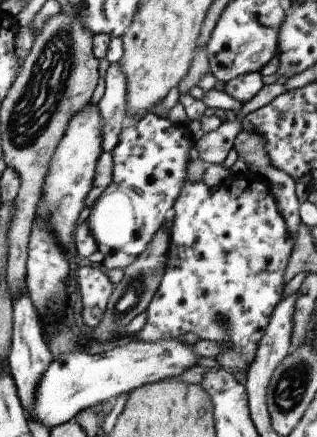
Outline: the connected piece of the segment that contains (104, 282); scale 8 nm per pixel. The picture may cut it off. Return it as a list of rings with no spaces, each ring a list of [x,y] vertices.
[[[89,265],[77,268],[82,296],[82,321],[89,328],[96,326],[106,310],[106,303],[113,291],[109,278],[97,267]]]

